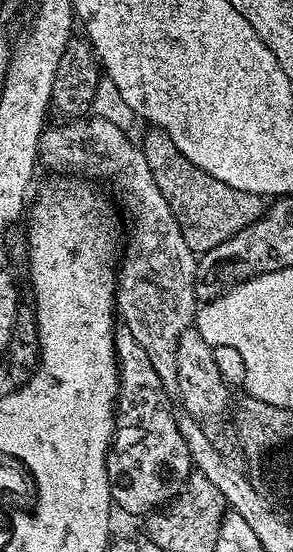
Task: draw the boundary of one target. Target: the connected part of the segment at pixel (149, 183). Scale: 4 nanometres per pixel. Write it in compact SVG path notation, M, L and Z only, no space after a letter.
M82 116L72 120L65 120L60 123L62 126L50 125L41 131L41 143L37 149L39 155L39 162L42 167L46 166L49 170L61 170L57 172L71 172L67 170L74 170L77 174L90 174L93 178L106 178L107 181L113 182L115 189L121 193L121 202L125 205L125 210L129 213L129 218L133 221L133 235L129 238L129 259L125 263L120 263L119 277L115 282L115 308L125 323L123 323L124 329L131 332L131 336L135 336L135 340L145 352L147 356L151 356L151 364L155 367L155 372L166 388L176 387L177 373L175 372L175 356L177 355L177 349L179 348L179 336L184 330L190 329L194 325L197 317L197 311L199 309L199 301L197 302L197 270L199 271L199 258L194 254L191 248L187 248L187 240L183 240L183 232L179 232L179 224L175 220L175 216L171 212L171 208L167 204L167 200L163 200L163 192L159 192L159 184L155 184L155 176L151 176L151 168L148 167L147 159L144 156L142 147L132 142L128 137L130 136L126 131L123 131L111 124L110 121L101 119L96 116Z

